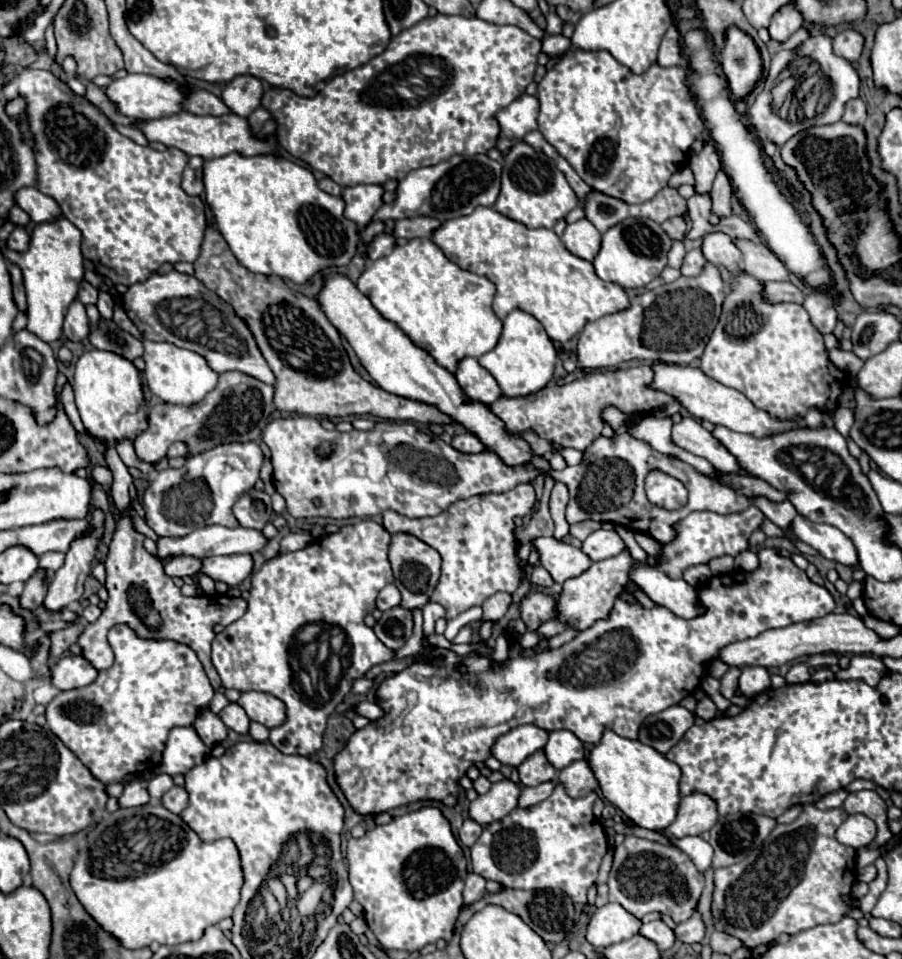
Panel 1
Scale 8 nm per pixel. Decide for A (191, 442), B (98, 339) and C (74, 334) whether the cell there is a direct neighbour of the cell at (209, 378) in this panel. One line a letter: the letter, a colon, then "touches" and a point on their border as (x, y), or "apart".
A: touches (189, 404)
B: touches (143, 348)
C: apart

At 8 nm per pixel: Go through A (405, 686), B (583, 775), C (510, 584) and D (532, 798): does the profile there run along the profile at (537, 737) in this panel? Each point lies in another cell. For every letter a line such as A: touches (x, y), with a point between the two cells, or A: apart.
A: touches (514, 728)
B: apart
C: apart
D: apart

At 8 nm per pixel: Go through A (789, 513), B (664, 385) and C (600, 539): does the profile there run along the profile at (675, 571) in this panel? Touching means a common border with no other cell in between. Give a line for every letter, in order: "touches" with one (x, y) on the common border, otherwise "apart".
A: touches (759, 509)
B: apart
C: apart

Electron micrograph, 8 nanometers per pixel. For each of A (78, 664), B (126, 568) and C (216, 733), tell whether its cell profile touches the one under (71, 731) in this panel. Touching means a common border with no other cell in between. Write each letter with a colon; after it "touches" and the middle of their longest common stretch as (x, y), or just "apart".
A: touches (81, 686)
B: touches (155, 639)
C: touches (199, 712)

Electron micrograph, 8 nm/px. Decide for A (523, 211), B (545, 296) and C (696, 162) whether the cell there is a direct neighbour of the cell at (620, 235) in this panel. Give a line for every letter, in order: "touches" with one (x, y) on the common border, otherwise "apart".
A: apart
B: touches (606, 280)
C: apart

